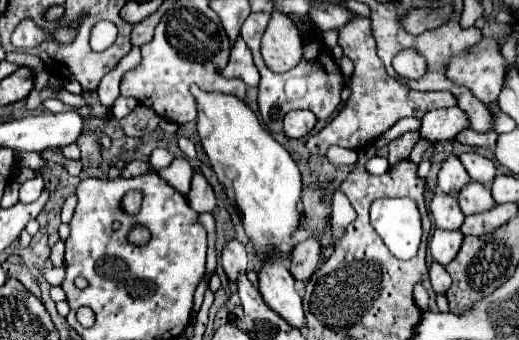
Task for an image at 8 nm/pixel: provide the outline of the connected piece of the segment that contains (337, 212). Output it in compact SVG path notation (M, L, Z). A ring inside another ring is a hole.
M336 190L336 196L334 196L334 202L332 202L332 220L330 220L330 230L332 230L332 238L334 238L334 244L344 236L344 230L346 226L356 218L356 212L354 208L350 206L348 198Z

